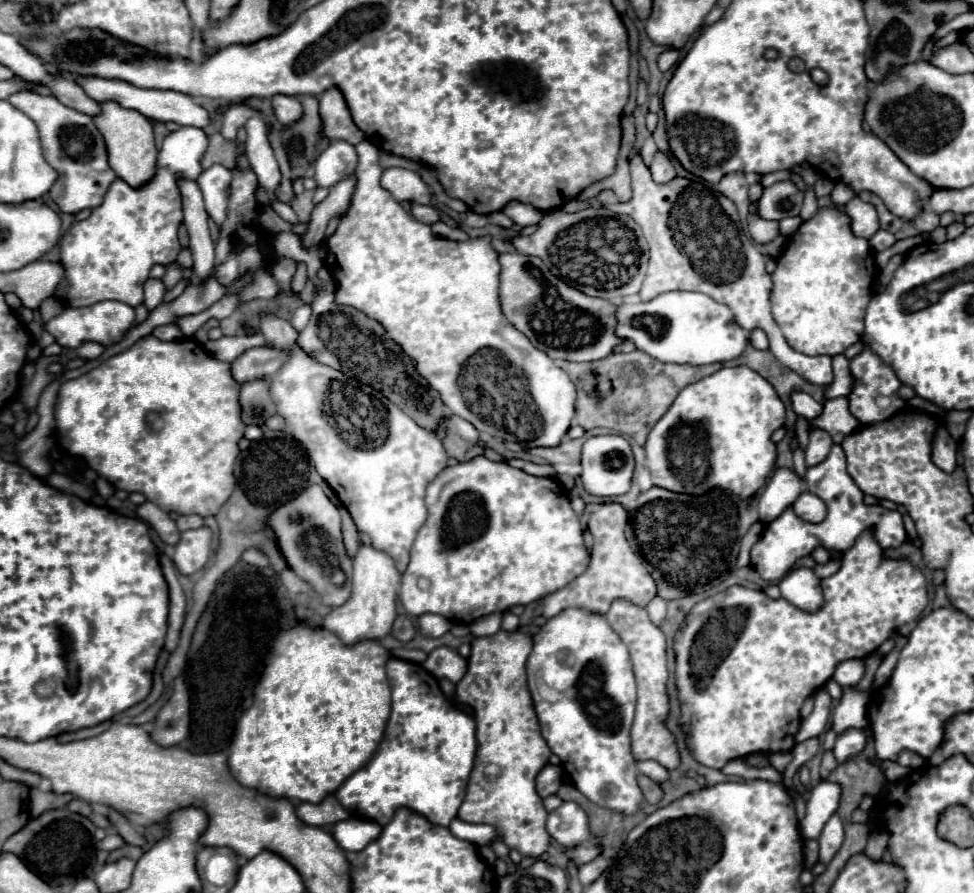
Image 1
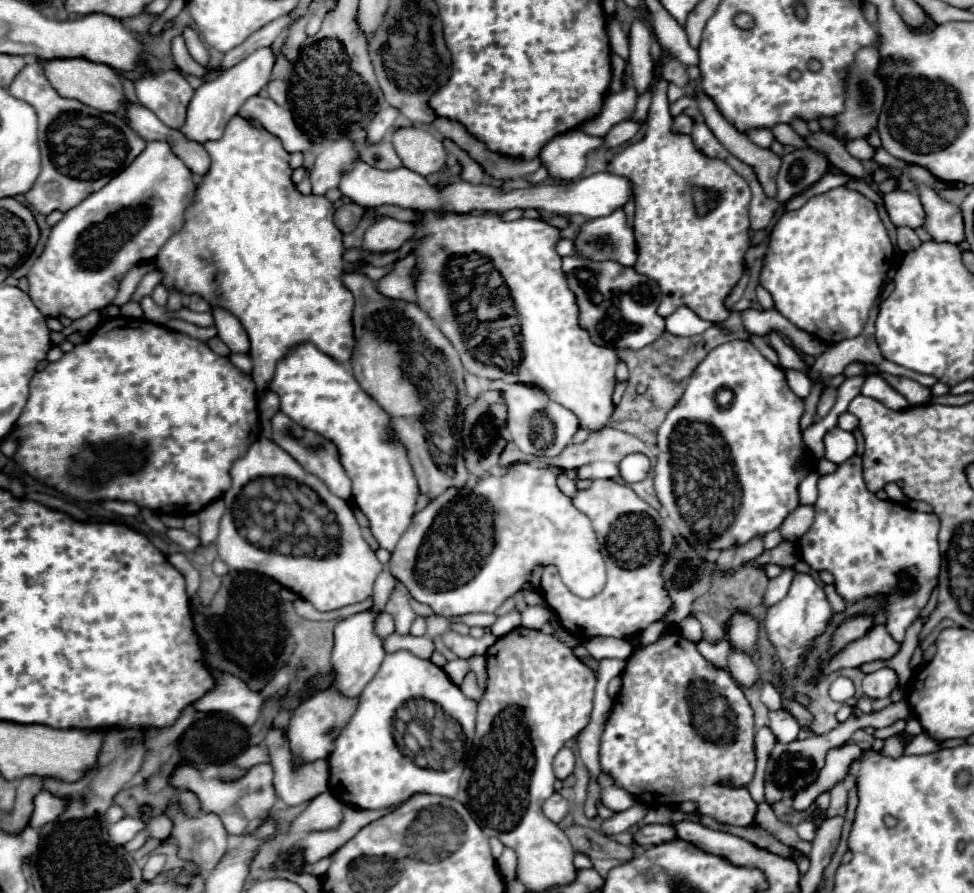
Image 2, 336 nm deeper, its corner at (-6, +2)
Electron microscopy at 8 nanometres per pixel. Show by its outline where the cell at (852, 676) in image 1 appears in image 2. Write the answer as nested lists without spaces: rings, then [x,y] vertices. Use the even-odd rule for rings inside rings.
[[[881,668],[873,674],[867,674],[861,682],[863,694],[869,698],[885,698],[893,692],[895,686],[897,686],[897,676],[889,668]]]

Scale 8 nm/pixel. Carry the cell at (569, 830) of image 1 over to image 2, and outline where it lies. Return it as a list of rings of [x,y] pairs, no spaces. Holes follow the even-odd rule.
[[[555,792],[555,794],[543,804],[543,812],[545,812],[545,816],[547,816],[551,822],[559,824],[559,822],[567,816],[567,812],[569,812],[569,802],[567,802],[559,792]]]

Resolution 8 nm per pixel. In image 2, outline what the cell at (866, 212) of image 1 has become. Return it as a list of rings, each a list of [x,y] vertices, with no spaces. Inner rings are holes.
[[[899,190],[889,192],[883,196],[883,204],[895,226],[909,226],[909,228],[923,226],[925,212],[915,192],[899,192]]]

